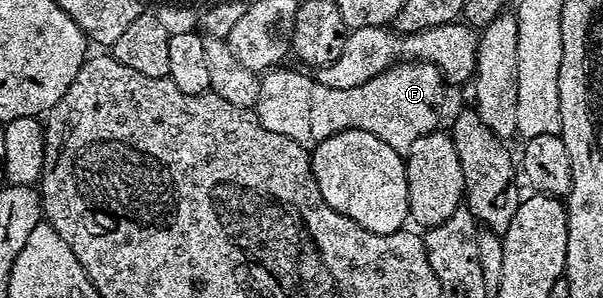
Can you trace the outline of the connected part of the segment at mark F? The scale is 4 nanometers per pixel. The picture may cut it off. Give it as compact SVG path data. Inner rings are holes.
M403 59L385 70L381 75L369 79L369 83L361 83L361 87L348 89L334 89L325 87L316 81L314 76L298 73L295 69L276 67L262 74L259 83L259 94L254 111L259 122L269 131L277 131L277 135L285 135L297 143L314 147L320 145L329 135L340 133L345 129L360 129L377 135L389 147L393 147L399 154L406 154L409 147L421 135L436 132L439 125L439 96L442 95L445 82L442 73L436 65L426 59Z

